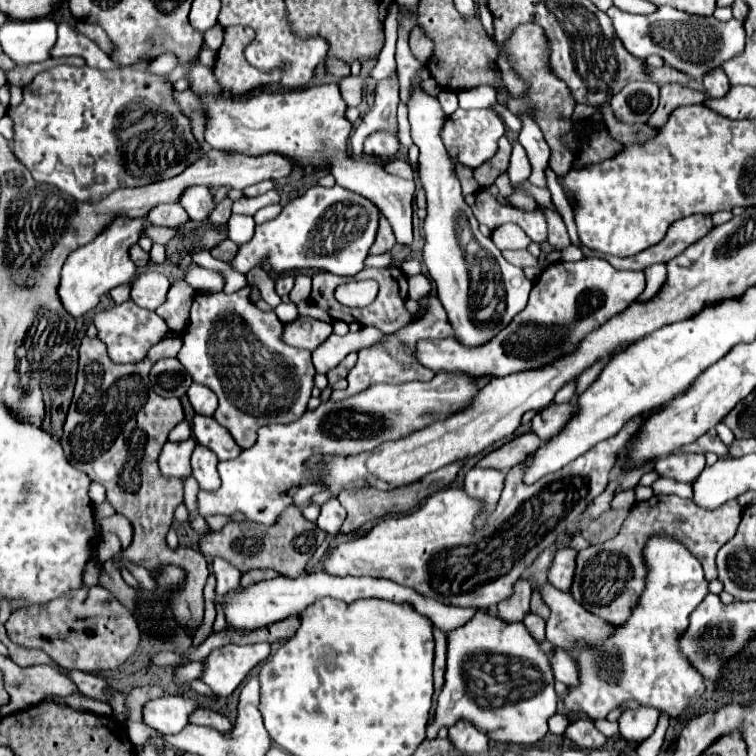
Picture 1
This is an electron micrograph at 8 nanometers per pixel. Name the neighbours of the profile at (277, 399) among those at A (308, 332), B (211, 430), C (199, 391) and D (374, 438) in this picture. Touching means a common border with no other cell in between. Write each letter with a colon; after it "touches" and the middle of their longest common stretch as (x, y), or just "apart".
A: touches (291, 344)
B: touches (231, 436)
C: touches (206, 386)
D: touches (273, 422)

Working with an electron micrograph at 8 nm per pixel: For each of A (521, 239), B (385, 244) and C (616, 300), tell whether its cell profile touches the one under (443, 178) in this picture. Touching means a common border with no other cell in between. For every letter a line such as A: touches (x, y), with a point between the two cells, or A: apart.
A: touches (495, 244)
B: apart
C: touches (499, 330)

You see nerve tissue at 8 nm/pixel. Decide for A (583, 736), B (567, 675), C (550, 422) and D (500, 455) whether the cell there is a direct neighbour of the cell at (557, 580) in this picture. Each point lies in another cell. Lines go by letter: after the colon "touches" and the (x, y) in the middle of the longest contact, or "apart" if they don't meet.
A: apart
B: apart
C: apart
D: apart

